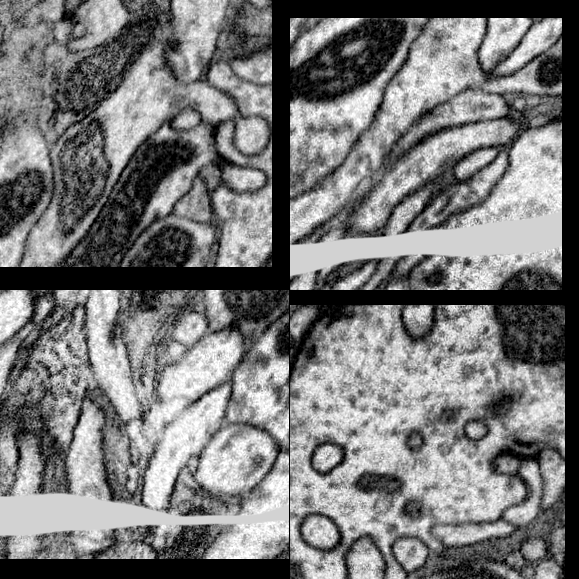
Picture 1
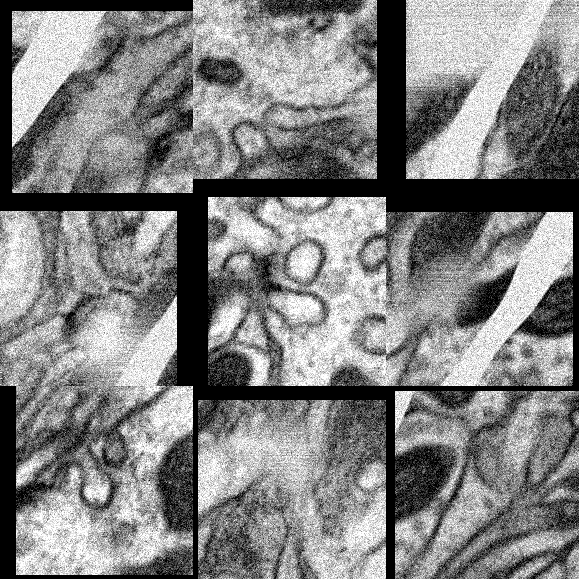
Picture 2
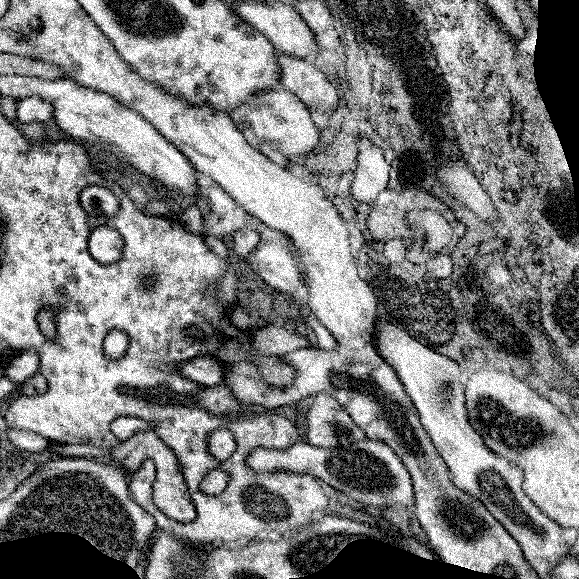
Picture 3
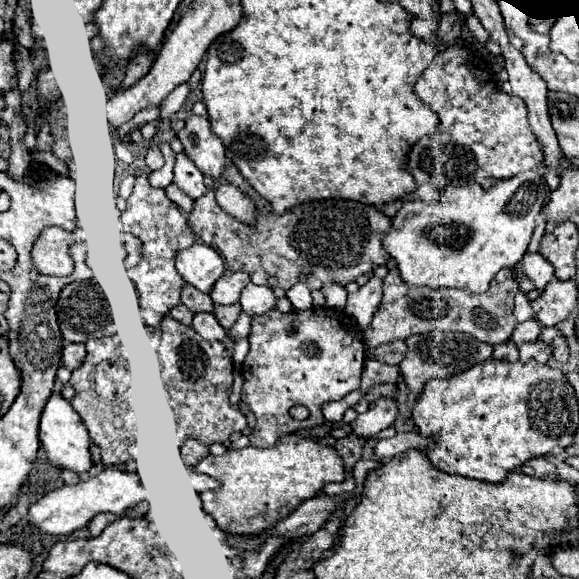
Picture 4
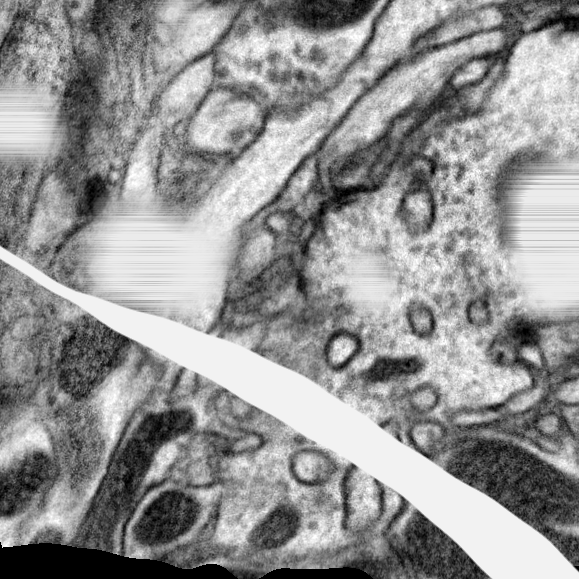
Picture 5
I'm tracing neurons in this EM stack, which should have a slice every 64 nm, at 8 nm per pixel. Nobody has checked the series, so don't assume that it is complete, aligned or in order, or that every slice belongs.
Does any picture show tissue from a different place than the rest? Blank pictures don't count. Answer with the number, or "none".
4

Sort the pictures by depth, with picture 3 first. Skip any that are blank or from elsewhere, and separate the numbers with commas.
3, 5, 1, 2

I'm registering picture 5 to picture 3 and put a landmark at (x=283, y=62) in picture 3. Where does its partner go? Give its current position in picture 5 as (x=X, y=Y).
(x=214, y=57)

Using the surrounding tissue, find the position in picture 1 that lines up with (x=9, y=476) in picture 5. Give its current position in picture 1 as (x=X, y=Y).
(x=8, y=197)

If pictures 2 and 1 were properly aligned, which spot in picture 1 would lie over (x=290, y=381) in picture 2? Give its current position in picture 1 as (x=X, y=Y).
(x=230, y=256)

